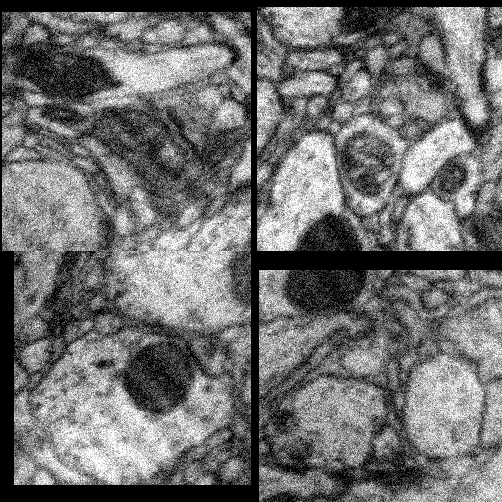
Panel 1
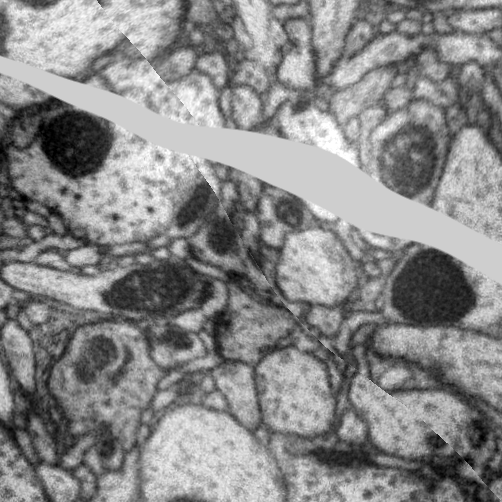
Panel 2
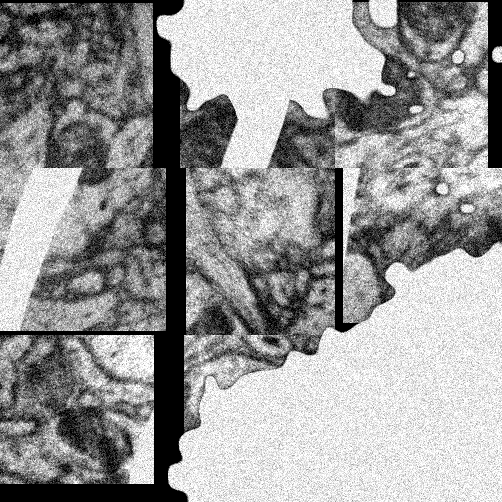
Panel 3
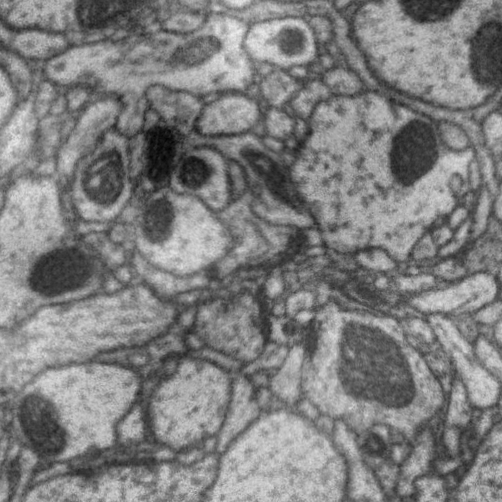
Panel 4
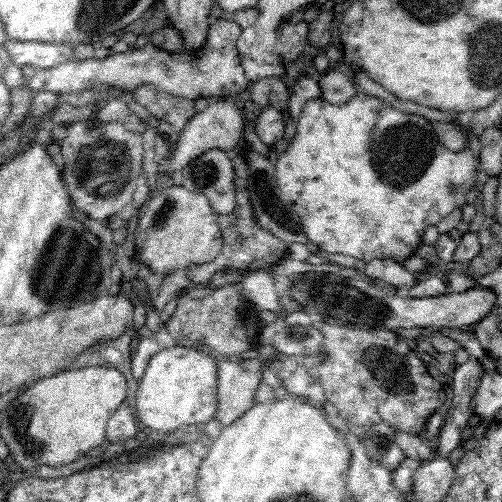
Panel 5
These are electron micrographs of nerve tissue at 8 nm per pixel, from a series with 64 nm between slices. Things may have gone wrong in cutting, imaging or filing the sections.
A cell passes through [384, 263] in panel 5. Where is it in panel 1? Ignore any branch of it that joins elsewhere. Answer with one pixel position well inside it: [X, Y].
[169, 32]

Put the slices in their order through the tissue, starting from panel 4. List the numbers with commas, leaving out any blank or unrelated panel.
4, 5, 2, 1, 3

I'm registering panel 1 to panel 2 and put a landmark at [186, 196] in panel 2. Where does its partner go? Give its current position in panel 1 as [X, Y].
[41, 425]

